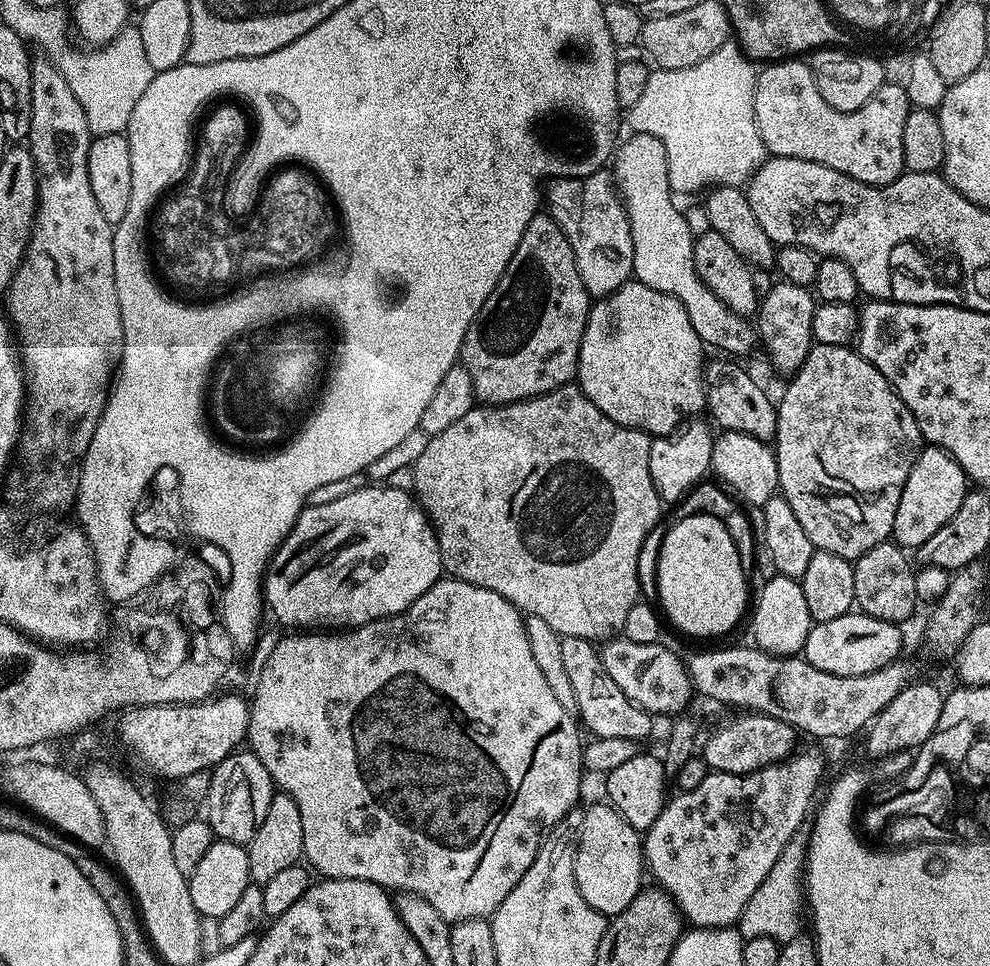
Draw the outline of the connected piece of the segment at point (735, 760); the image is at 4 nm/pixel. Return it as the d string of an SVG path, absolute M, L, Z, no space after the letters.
M749 711L744 715L748 716L736 716L733 720L718 725L709 734L708 741L703 741L702 759L709 769L734 774L757 772L768 764L779 764L781 760L788 759L794 752L797 747L795 746L796 737L798 737L796 728L762 712Z

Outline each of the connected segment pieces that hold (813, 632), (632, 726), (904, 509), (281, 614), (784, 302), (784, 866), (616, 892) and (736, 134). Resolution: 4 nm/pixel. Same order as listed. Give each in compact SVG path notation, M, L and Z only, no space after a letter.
M853 610L830 622L813 623L804 643L804 658L818 668L838 676L868 675L895 662L901 655L902 632L897 623L875 619Z
M565 636L562 638L561 646L562 662L574 690L578 716L582 724L584 719L583 727L585 729L588 727L597 737L609 736L643 741L643 736L648 732L649 717L643 711L633 707L626 698L626 694L622 694L618 682L614 682L614 678L606 674L595 645L589 640Z
M924 446L920 449L910 478L906 478L906 486L902 490L902 498L898 502L898 514L894 514L894 526L891 539L905 550L915 550L926 538L938 534L954 514L958 514L958 506L962 506L964 496L970 490L970 481L965 476L962 466L946 450Z
M383 486L384 488L360 488L357 492L352 492L349 496L340 496L337 500L332 500L321 510L320 524L316 524L316 512L312 506L305 507L300 517L296 519L296 524L290 530L290 534L282 541L280 548L272 556L272 561L268 563L268 571L264 574L264 603L269 613L273 612L284 624L312 624L319 614L320 608L316 603L324 600L324 616L332 620L336 616L336 608L344 616L353 616L353 621L378 620L386 616L396 616L399 612L404 612L412 605L430 586L434 586L442 576L442 557L440 555L440 544L436 541L436 533L419 503L414 499L411 491L404 491L395 486Z
M779 282L768 293L763 293L758 304L758 340L768 351L768 356L772 359L772 364L780 372L795 374L804 364L804 359L808 356L808 351L814 347L812 338L812 319L818 300L809 289Z
M802 828L793 834L778 856L778 861L770 868L770 873L766 874L761 886L751 895L738 921L740 935L745 940L764 936L783 944L799 935L800 916L804 914L803 872L809 839L809 833Z
M607 802L592 804L583 809L584 817L576 841L574 878L578 890L589 906L605 918L614 918L642 891L640 875L645 875L642 836L622 818L617 808Z
M735 42L723 44L721 48L714 50L714 54L694 66L678 70L661 68L649 71L646 88L639 95L638 102L627 109L626 120L628 116L628 124L633 133L645 132L658 138L658 142L666 146L668 185L673 193L703 193L722 184L747 185L751 176L769 159L768 147L758 134L754 118L757 75L757 65L740 51L740 45Z

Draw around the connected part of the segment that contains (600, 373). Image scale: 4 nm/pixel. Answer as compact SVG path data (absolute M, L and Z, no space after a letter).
M632 278L611 296L597 299L591 305L584 336L580 340L578 384L592 404L615 424L638 428L653 437L667 436L681 423L679 420L683 416L705 407L700 348L700 335L694 330L684 305L667 292L659 292Z

